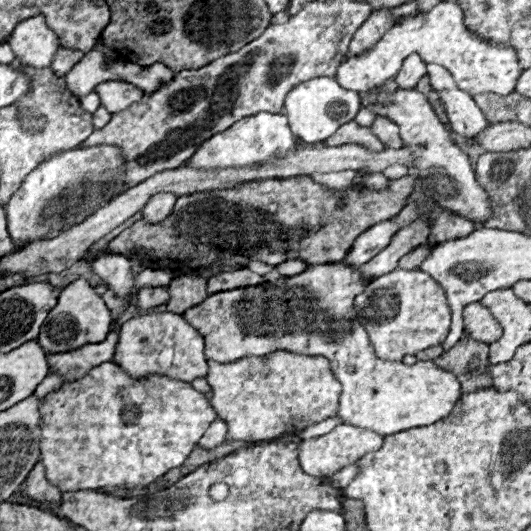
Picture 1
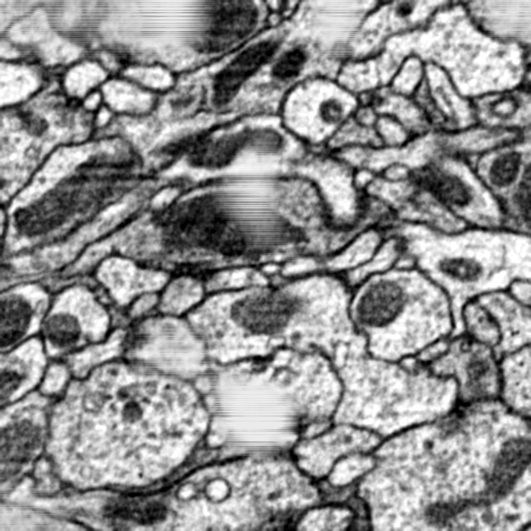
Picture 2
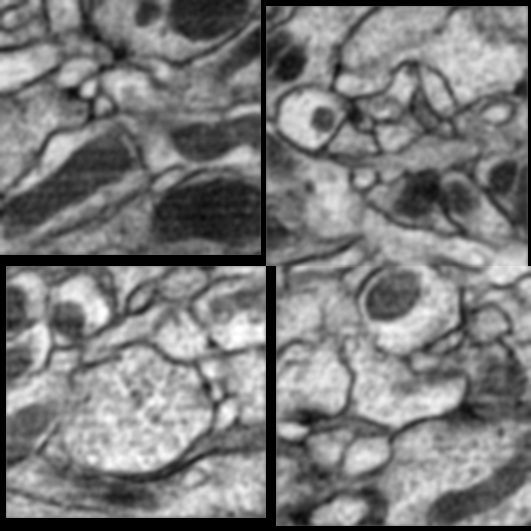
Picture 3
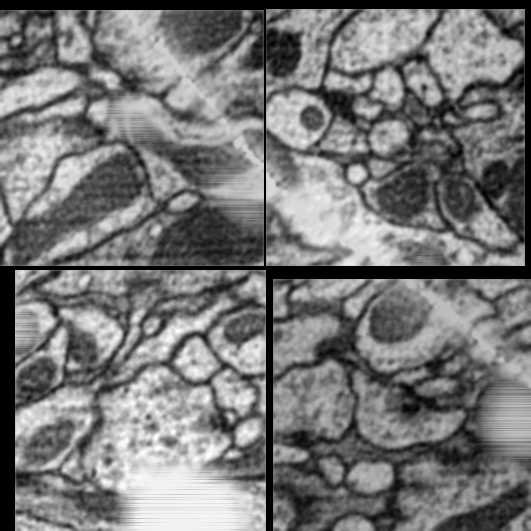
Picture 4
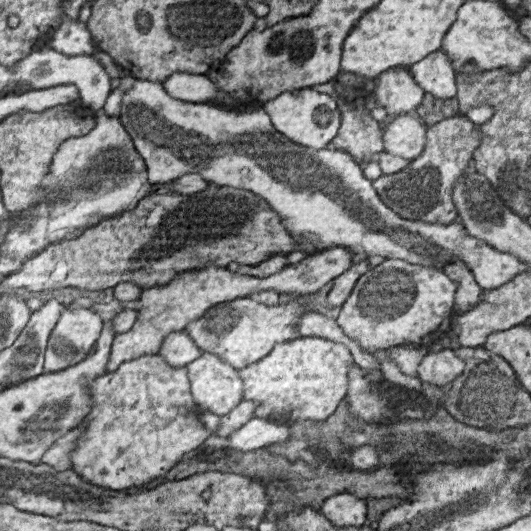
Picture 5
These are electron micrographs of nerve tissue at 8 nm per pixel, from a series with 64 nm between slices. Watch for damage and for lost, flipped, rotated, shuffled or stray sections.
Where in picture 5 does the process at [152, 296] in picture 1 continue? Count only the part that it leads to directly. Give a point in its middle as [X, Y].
[125, 321]

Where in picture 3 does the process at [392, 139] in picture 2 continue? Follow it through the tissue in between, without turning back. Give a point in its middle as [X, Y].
[392, 137]

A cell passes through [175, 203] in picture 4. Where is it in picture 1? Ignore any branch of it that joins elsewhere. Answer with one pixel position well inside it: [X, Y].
[159, 206]

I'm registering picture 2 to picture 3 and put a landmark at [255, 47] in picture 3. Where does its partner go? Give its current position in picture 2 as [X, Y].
[260, 58]

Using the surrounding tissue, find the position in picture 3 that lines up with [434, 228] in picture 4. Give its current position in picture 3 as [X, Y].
[443, 230]

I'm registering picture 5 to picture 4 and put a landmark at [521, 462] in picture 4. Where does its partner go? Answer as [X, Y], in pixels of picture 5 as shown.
[508, 443]

